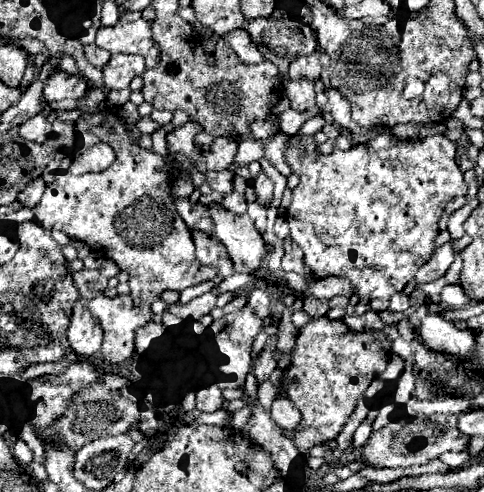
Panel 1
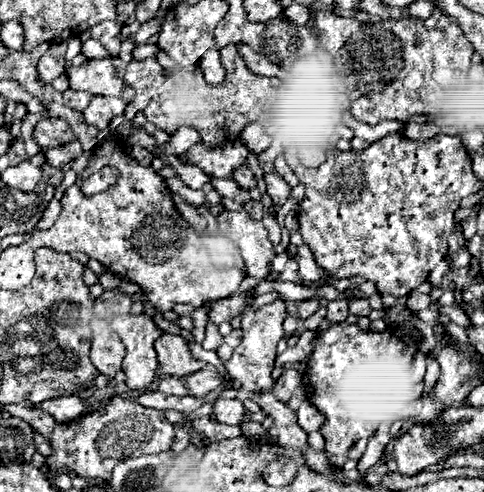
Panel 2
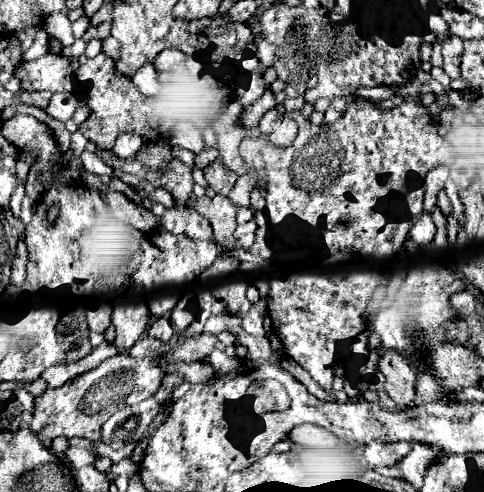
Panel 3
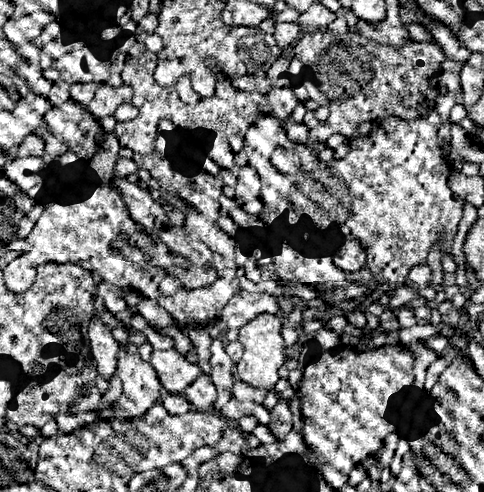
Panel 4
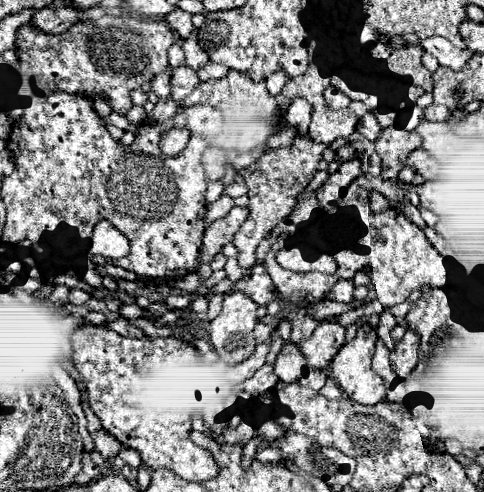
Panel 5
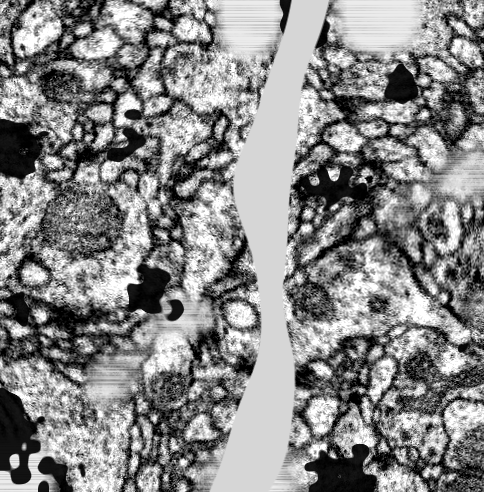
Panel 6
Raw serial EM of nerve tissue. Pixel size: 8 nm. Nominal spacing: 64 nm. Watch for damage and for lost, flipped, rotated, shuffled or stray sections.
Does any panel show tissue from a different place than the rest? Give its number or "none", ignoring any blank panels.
none

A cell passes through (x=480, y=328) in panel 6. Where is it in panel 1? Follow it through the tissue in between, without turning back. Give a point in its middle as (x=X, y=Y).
(x=9, y=164)

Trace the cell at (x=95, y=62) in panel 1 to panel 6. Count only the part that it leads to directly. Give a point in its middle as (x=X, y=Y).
(x=374, y=129)

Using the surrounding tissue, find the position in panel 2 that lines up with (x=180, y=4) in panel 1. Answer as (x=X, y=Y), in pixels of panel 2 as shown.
(x=153, y=39)

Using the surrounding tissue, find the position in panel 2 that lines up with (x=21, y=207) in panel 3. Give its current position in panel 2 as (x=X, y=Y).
(x=68, y=176)

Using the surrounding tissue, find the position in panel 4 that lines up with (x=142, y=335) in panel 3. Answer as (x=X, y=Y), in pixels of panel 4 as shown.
(x=154, y=401)

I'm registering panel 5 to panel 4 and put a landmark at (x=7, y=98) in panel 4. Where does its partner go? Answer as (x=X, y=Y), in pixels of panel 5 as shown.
(x=464, y=120)

